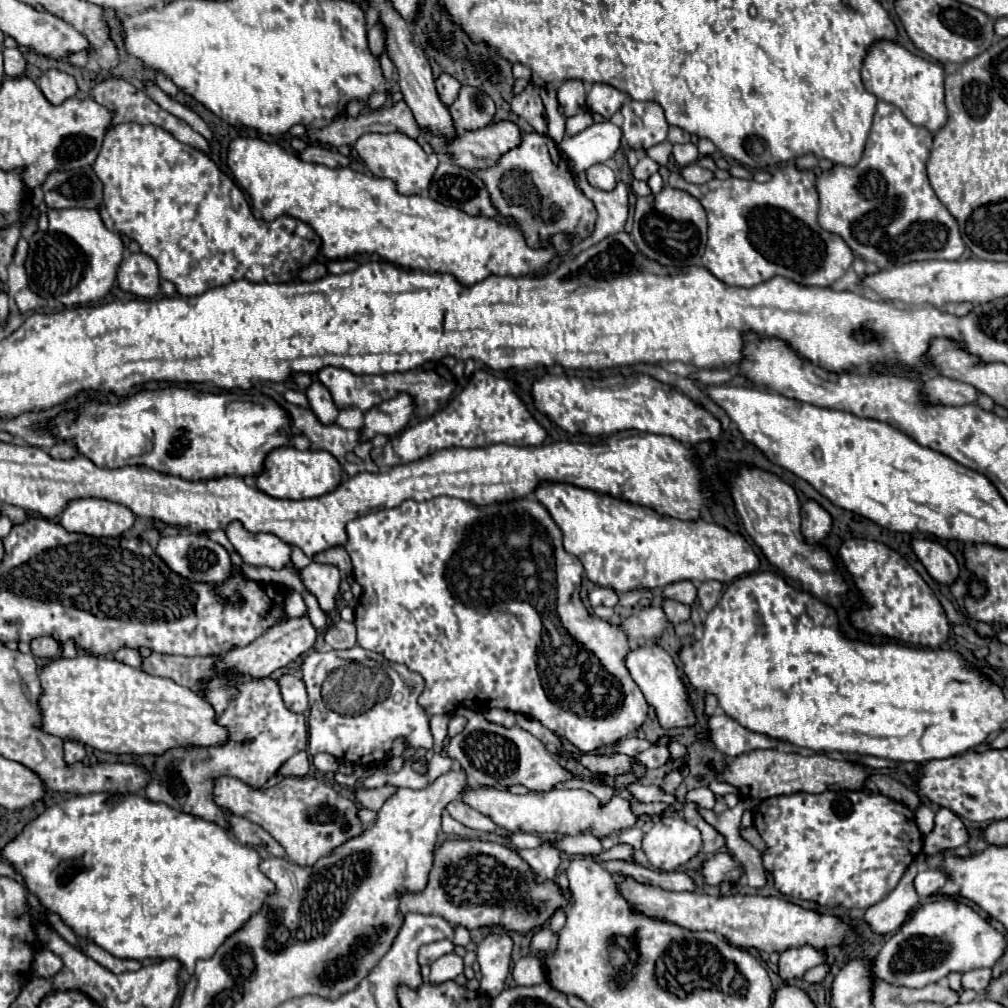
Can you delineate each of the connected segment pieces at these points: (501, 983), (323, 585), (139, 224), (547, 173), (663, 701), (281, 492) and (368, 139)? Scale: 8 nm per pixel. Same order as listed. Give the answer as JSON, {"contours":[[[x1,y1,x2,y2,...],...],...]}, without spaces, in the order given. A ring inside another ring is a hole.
{"contours":[[[491,932,477,946,477,962,481,966,481,990,489,996,497,996,505,988,509,974,513,940,507,932]],[[311,562,303,570,299,570,299,576,305,590,317,598,323,612,335,610,339,594,339,570,335,566]],[[129,122,111,128,91,168,103,184,103,204,97,206,103,224,111,232,121,232,135,240,157,262,161,278,173,282,181,296,199,296,207,288,245,278,249,282,289,282,289,272,301,268,301,264,309,264,319,252,321,240,307,224,289,216,273,222,257,220,251,214,245,194,209,156,181,144,157,126]],[[531,132,527,136,523,136,523,142,519,148,515,148,513,152,507,152,505,156,501,156,499,164,493,170,481,170,477,172,477,176,481,176,481,180,485,180,485,186,489,188,489,194,493,196,493,206,507,218,513,218,517,222,517,226,525,232,525,238,531,242,537,238,537,246,539,240,553,236,555,232,575,232,577,236,587,236,593,232,595,226,595,218,597,218,597,210,593,206,593,202,583,196,583,192,575,186,573,180,573,172,567,170,563,156,557,152,557,146,551,138,541,136,537,132],[513,166,527,166,527,180,521,172,513,170]],[[641,646,635,648,627,654,627,670,631,672,633,680,641,688,643,696,647,702,655,708,657,720,663,730,673,730,673,728,693,728,697,724,695,708,687,696,687,688,679,676,679,670,673,662,673,658,659,646]],[[281,446,267,454,263,470,253,480,261,492,273,498,301,500,301,498,315,498,331,492,339,484,339,478,341,478,341,466,329,452,297,450,293,446]],[[393,132,393,134,363,134,355,146,357,154,363,158,367,168,377,176,377,178,389,178,397,184,397,192,411,196,411,194,421,194,429,190,429,184,435,176,437,170,437,156,435,154,425,154,425,150,417,144,417,140,409,138,407,134]]]}

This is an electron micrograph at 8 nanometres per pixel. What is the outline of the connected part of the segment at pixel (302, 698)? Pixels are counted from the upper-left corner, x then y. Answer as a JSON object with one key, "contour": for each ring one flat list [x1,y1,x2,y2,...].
{"contour":[[283,674,277,680,277,684,281,688,281,696,283,696,285,706,291,712,303,714,307,710,307,692,305,692,303,680,299,676,293,676,293,674]]}

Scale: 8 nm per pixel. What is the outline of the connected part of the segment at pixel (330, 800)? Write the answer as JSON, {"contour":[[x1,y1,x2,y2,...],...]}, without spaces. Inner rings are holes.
{"contour":[[287,776,277,786,267,790,251,788,237,778,219,778,213,794,217,804,225,804,225,808,237,812,237,816,247,812,245,818,265,828,285,848,287,858,301,868,317,864,317,860,331,856,347,840,353,840,365,832,365,826,357,814,357,804,343,798,319,778]]}

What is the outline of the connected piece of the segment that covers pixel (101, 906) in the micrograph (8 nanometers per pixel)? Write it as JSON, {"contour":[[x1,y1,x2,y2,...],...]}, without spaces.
{"contour":[[99,792,99,794,67,798,67,800,59,802,59,804,53,804,53,806,49,806,45,810,45,814,41,814,29,826,25,826,21,836,17,836,13,842,9,842,5,846,3,858,9,860,13,864,13,868,23,874,27,890,37,894,45,908,49,908,51,912,59,914,61,920,77,936,93,940,97,946,101,946,103,950,107,950,115,958,129,958,129,960,145,960,145,958,167,960,167,958,175,958,187,968,189,974,193,972,197,960,211,958,217,952,217,948,231,934,241,930,249,922,249,918,253,918,261,910,265,900,271,894,275,894,275,884,259,870,261,856,259,856,259,852,255,848,233,840,229,836,229,832,225,828,221,828,219,824,215,824,215,822,209,822,209,820,197,818,193,814,175,810,175,808,163,804,163,802,153,802,153,800,149,800,149,798,141,796,141,794,135,794,135,792,115,792,115,794,113,792]]}

